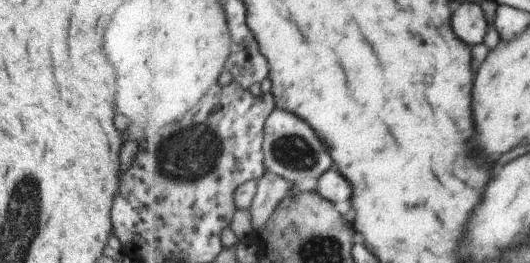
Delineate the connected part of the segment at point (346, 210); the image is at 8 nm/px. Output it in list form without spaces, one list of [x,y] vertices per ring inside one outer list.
[[[335,165],[335,169],[331,169],[331,173],[325,173],[322,179],[318,181],[316,191],[321,193],[329,202],[335,201],[335,205],[339,205],[339,211],[343,213],[343,217],[347,217],[347,221],[355,219],[355,213],[351,209],[353,187],[339,173],[337,165]]]

